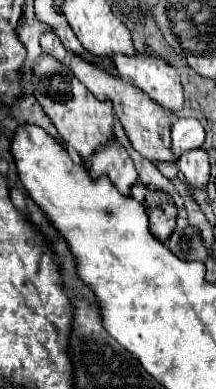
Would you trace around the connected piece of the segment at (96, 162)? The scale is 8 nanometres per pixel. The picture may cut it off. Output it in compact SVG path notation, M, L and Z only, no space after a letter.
M114 139L114 143L106 143L102 151L96 151L90 161L90 171L94 177L108 175L116 189L124 195L130 195L130 187L136 183L138 173L134 169L132 159L126 149Z

